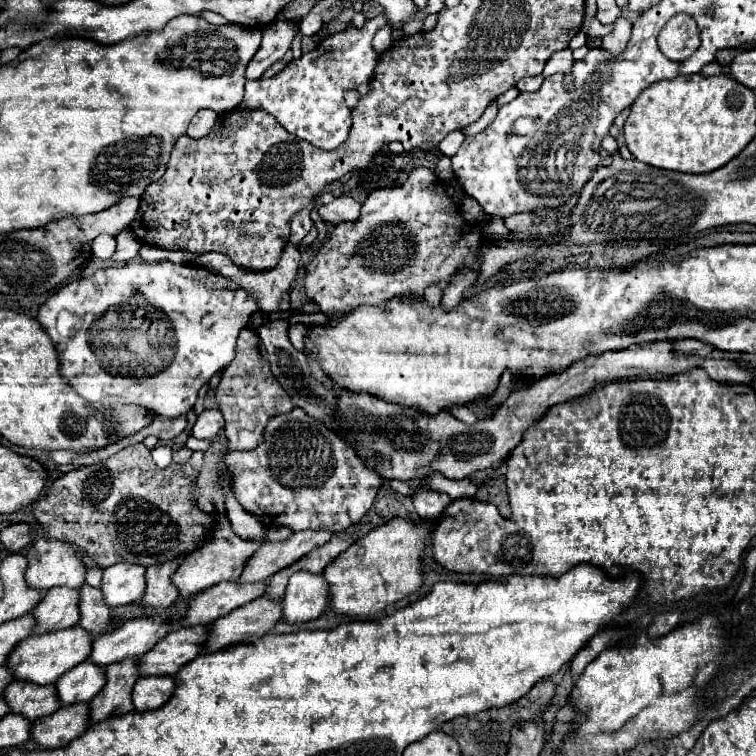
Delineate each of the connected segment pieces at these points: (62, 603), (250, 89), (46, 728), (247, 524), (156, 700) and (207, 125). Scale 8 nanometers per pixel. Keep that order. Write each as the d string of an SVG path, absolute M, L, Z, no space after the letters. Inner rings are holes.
M56 587L44 593L42 601L32 611L34 629L32 633L44 635L64 631L78 623L78 593L76 589Z
M384 13L366 19L362 29L356 25L346 25L344 31L328 35L314 51L294 59L278 75L246 83L244 99L238 109L264 109L276 117L288 133L294 133L296 137L306 139L320 149L338 147L350 131L350 107L344 101L344 93L374 79L380 53L372 47L372 39L382 27L386 27Z
M82 703L74 707L60 707L52 715L34 721L30 735L40 749L58 749L68 745L86 731L86 711L88 707Z
M226 490L224 493L224 505L228 511L232 531L238 537L242 537L246 541L258 541L258 543L266 541L266 527L258 521L258 517L250 515L248 511L242 511L242 505L236 503L236 498L230 490Z
M140 677L132 689L132 701L136 711L150 711L162 707L174 689L174 677Z
M202 109L194 115L194 119L190 121L190 127L188 127L188 135L192 137L192 139L198 139L198 137L204 137L210 129L212 129L212 125L214 125L214 121L216 121L216 113L214 111L208 111L208 109Z

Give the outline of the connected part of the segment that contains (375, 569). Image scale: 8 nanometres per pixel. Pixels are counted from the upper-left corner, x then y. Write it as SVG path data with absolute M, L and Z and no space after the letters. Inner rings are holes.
M392 517L354 541L354 545L330 561L322 573L330 587L328 607L336 615L372 617L414 593L422 585L420 557L428 529L432 529L430 521L426 525L414 525L406 523L402 517Z

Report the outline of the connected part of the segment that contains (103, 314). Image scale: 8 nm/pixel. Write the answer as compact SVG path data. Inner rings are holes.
M126 263L124 267L98 269L88 279L66 283L40 305L38 323L58 351L60 375L80 397L86 401L112 397L140 405L152 415L178 417L194 407L200 387L234 359L236 337L258 309L246 289L218 287L238 285L192 263Z

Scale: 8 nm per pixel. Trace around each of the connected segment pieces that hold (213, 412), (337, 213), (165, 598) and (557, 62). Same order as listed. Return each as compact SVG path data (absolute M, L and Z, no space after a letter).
M204 409L198 415L198 419L196 419L194 427L192 427L192 435L196 439L208 439L210 441L222 429L224 429L224 417L222 417L222 413L218 409Z
M340 195L336 197L332 203L322 205L318 209L318 215L322 221L330 223L330 225L338 225L342 221L356 221L360 217L360 203L354 201L348 195Z
M176 561L154 565L146 569L146 591L142 597L144 607L164 611L178 599L178 591L174 591L174 585L170 583L172 573L176 569L178 569Z
M564 49L558 51L558 55L552 55L542 71L544 77L562 73L562 75L570 75L572 73L572 65L574 65L574 57L572 57L572 49Z

